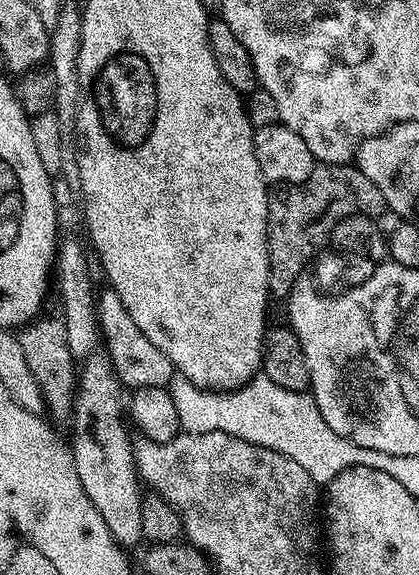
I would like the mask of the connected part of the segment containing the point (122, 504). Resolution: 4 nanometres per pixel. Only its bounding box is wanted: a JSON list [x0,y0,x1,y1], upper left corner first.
[71,351,143,547]

